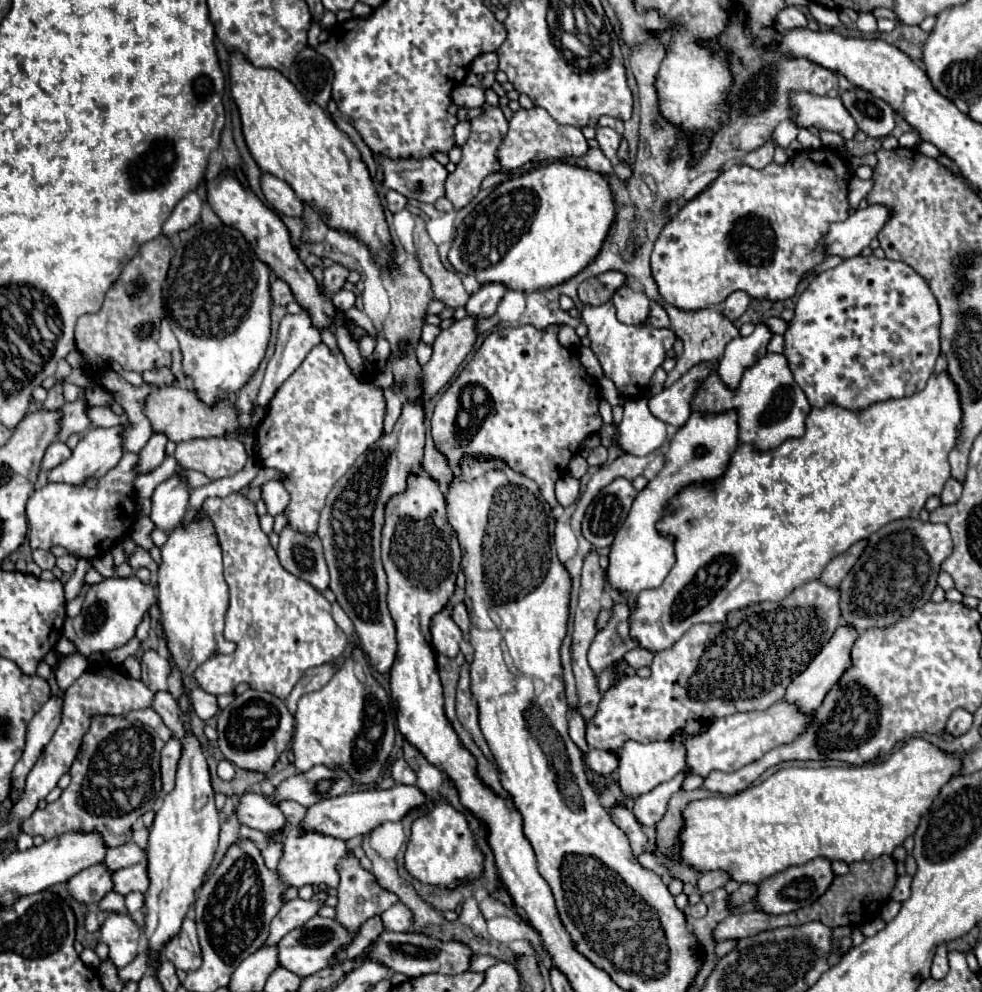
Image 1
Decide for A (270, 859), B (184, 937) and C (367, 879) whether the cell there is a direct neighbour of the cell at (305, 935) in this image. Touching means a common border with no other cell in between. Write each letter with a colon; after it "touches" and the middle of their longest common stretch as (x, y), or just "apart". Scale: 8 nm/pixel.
A: apart
B: apart
C: touches (343, 927)

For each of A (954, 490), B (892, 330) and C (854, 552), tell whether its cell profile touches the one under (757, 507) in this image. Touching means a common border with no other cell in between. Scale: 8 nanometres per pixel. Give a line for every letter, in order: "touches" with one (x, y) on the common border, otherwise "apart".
A: touches (944, 485)
B: touches (874, 403)
C: touches (838, 555)

